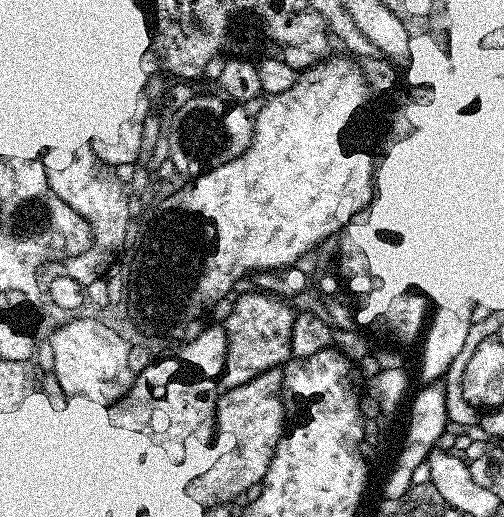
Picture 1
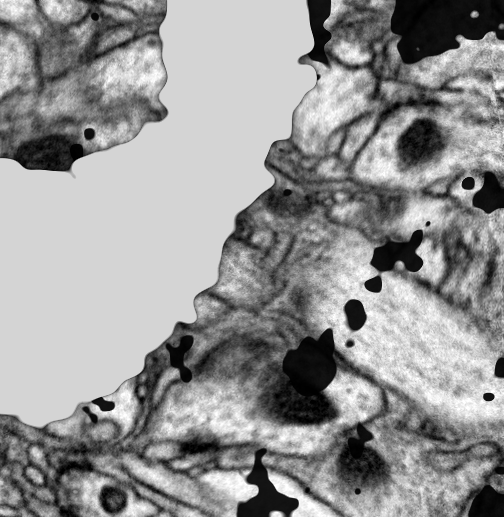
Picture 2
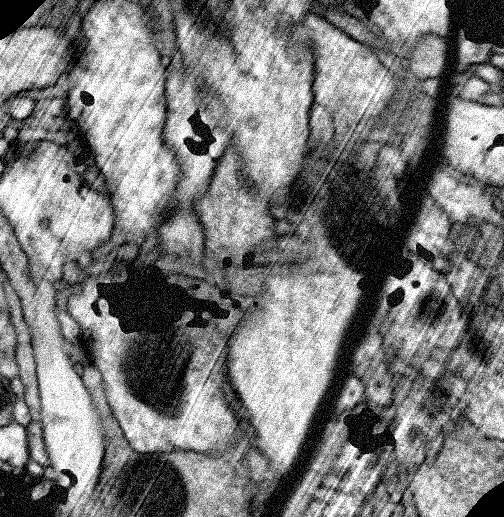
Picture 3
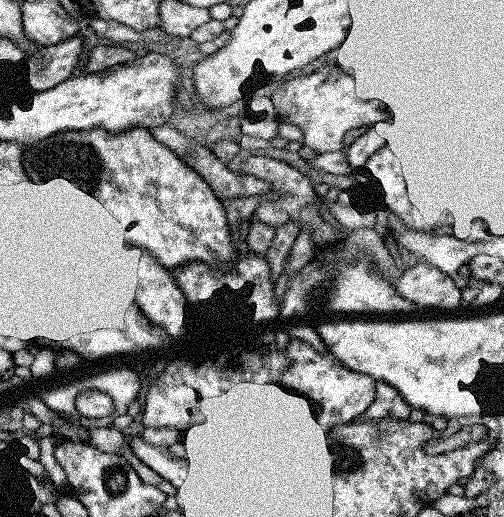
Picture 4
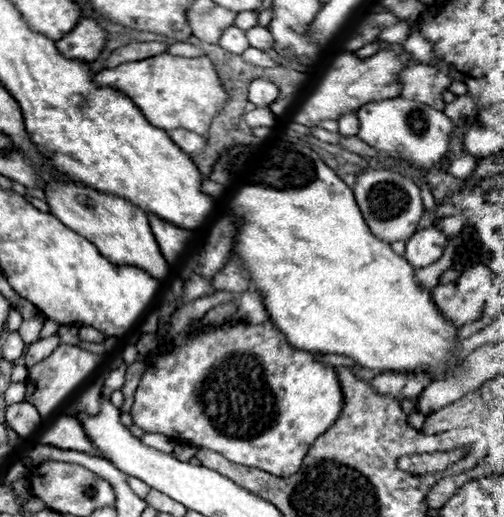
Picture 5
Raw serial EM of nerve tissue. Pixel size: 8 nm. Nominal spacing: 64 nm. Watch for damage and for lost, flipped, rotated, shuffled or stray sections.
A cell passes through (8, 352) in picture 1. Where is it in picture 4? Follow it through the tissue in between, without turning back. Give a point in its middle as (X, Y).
(176, 18)

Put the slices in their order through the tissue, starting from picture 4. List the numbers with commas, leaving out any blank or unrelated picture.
4, 2, 3, 5, 1

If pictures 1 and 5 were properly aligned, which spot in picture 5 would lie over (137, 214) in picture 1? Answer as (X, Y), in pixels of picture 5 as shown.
(302, 133)

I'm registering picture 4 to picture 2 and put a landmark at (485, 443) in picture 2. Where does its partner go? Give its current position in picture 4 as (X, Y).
(474, 425)

